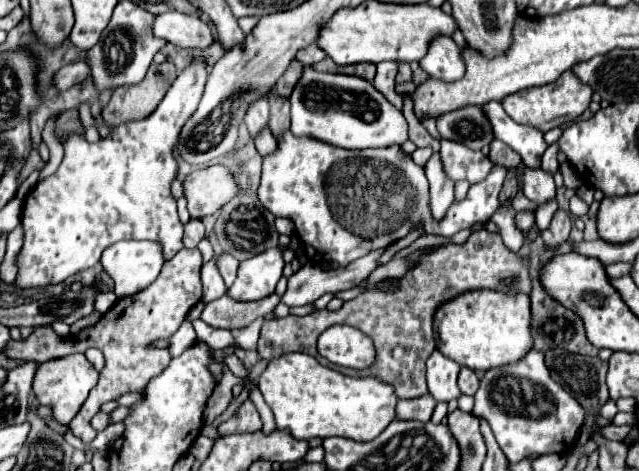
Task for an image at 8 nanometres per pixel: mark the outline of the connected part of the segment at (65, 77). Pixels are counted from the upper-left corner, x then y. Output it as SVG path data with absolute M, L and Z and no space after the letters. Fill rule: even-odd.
M79 60L79 62L75 62L75 64L63 66L63 68L55 74L55 86L57 86L59 90L67 90L67 88L71 88L73 84L83 82L89 74L91 74L89 62L87 62L87 60Z

